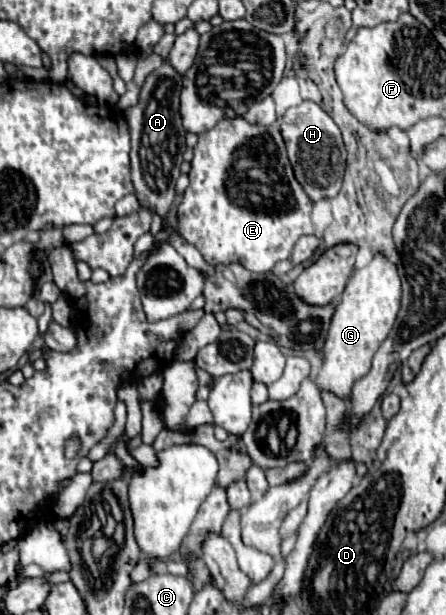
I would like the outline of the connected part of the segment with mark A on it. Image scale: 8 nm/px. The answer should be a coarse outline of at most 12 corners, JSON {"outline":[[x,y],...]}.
{"outline":[[148,74],[124,112],[140,206],[166,222],[186,152],[180,74]]}

